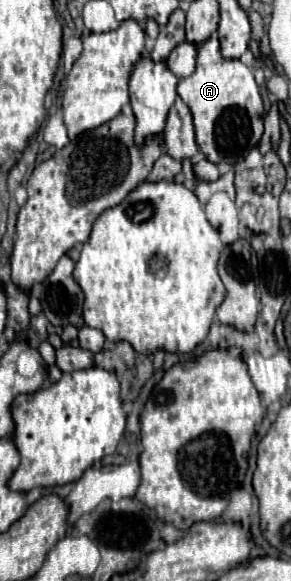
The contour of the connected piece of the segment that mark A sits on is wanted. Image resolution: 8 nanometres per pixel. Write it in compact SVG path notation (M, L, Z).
M216 35L208 37L204 43L198 45L200 53L196 59L196 71L190 77L180 79L178 83L178 95L182 101L192 109L194 125L196 125L196 143L200 145L200 151L206 155L208 161L216 163L238 163L242 161L250 149L254 149L262 137L262 117L264 117L264 105L260 97L260 89L254 81L254 73L248 65L244 65L240 59L226 59L220 53L220 41Z

